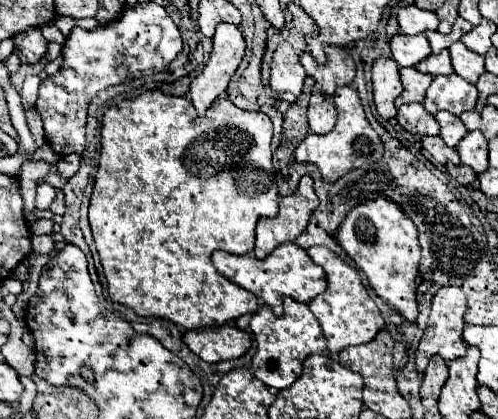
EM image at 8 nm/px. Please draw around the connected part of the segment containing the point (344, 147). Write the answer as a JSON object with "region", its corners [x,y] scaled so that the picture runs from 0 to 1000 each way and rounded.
{"region":[[[683,205],[671,224],[659,229],[659,239],[679,263],[679,291],[675,291],[671,310],[663,320],[651,320],[651,325],[618,320],[598,344],[590,372],[594,372],[594,387],[602,387],[602,391],[610,391],[610,387],[635,391],[651,434],[675,434],[691,415],[699,415],[703,406],[715,406],[715,401],[723,401],[723,396],[731,396],[739,387],[763,382],[767,368],[771,368],[771,344],[767,344],[763,325],[751,315],[751,305],[743,301],[743,291],[735,286],[727,243],[723,243],[711,210]]]}

